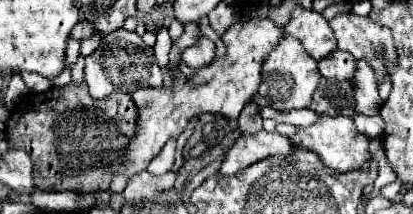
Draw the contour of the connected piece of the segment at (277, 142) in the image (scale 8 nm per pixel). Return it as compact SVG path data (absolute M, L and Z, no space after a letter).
M260 130L256 134L242 134L234 146L226 152L224 162L220 166L222 176L232 176L244 170L246 166L264 160L268 156L276 154L288 154L292 152L292 144L286 136L280 136L278 132L266 132Z

